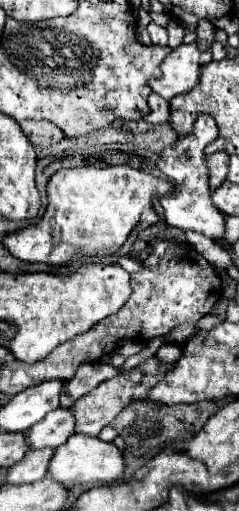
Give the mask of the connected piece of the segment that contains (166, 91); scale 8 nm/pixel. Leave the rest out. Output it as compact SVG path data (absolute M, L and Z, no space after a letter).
M196 43L178 47L160 65L162 77L150 81L154 93L170 101L174 95L192 91L200 81L200 49Z

